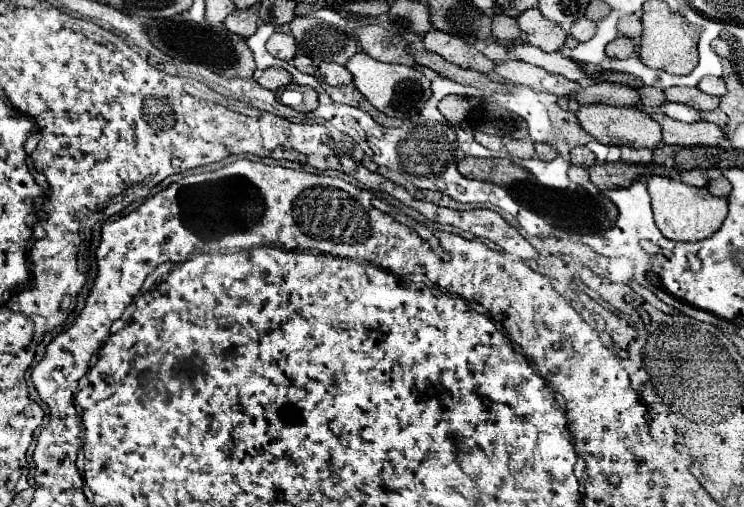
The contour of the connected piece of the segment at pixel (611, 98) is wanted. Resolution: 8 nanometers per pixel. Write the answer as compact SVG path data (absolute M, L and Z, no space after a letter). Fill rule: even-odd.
M599 82L591 84L587 88L579 88L573 98L579 100L579 104L611 104L611 106L635 106L641 100L641 94L623 84L609 84Z

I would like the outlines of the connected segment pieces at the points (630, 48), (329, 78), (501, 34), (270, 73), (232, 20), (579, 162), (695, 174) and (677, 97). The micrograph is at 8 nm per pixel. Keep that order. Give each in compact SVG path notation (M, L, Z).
M621 36L621 38L615 38L615 40L613 40L611 44L607 44L607 48L605 48L605 52L607 52L609 58L619 58L619 60L633 56L635 50L637 50L635 40L623 38L623 36Z
M321 62L319 72L321 72L323 80L331 86L343 86L343 84L353 82L351 72L345 66L339 66L339 64L333 64L333 62Z
M503 14L493 18L493 34L505 42L515 42L515 40L523 38L523 34L519 32L517 20L511 16L503 16Z
M275 66L275 68L267 68L267 70L263 70L263 74L261 74L261 78L257 80L263 88L267 88L267 90L273 90L273 92L279 92L279 90L283 90L285 86L289 86L291 84L291 74L285 70L285 68L279 68L279 66Z
M257 8L251 10L235 10L225 18L225 28L233 34L239 34L243 38L257 32Z
M587 146L573 148L573 150L571 150L571 164L575 164L575 166L583 166L583 168L589 168L589 166L595 164L595 154L593 154Z
M681 170L681 182L687 186L707 186L709 178L705 170Z
M667 88L665 96L667 96L669 102L693 104L693 106L701 108L703 112L715 110L719 106L719 98L717 96L709 96L709 94L701 92L699 88Z

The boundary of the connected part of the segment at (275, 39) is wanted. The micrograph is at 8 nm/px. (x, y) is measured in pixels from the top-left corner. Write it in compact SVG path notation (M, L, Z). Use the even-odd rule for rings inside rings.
M275 32L269 40L267 40L267 50L275 56L275 58L279 58L279 60L293 60L295 58L295 40L293 40L293 36L291 34L287 34L287 32Z

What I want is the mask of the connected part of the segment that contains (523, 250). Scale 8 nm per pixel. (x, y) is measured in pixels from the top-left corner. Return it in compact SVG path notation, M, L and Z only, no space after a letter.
M413 200L413 208L417 212L421 212L427 220L431 222L439 222L439 224L451 224L451 226L457 226L461 230L467 230L479 238L487 238L491 242L495 242L501 250L505 250L507 254L515 256L515 258L521 258L521 260L531 260L531 258L537 258L537 250L521 236L521 232L517 228L513 228L509 222L505 222L497 212L493 210L483 210L483 208L477 208L477 210L467 210L467 212L459 212L459 210L451 210L451 208L441 208L441 206L435 206L431 202L423 202L421 200L421 208L419 204Z

